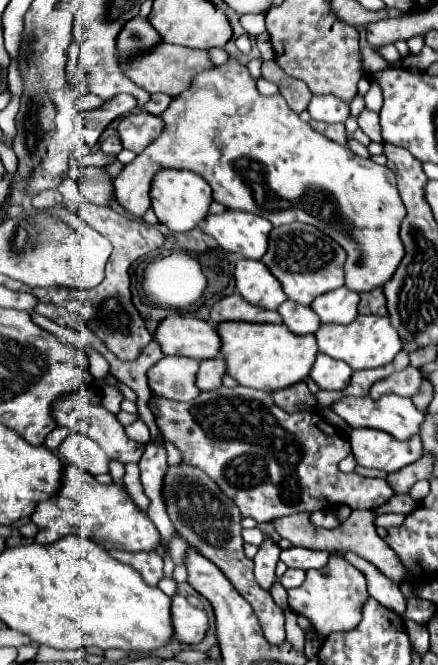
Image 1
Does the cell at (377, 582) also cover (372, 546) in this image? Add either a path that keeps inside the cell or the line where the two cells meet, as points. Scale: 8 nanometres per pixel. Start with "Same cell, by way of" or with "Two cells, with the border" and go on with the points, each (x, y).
Two cells, with the border (341, 553), (353, 552), (368, 560), (369, 563), (375, 564), (392, 580), (402, 583)

